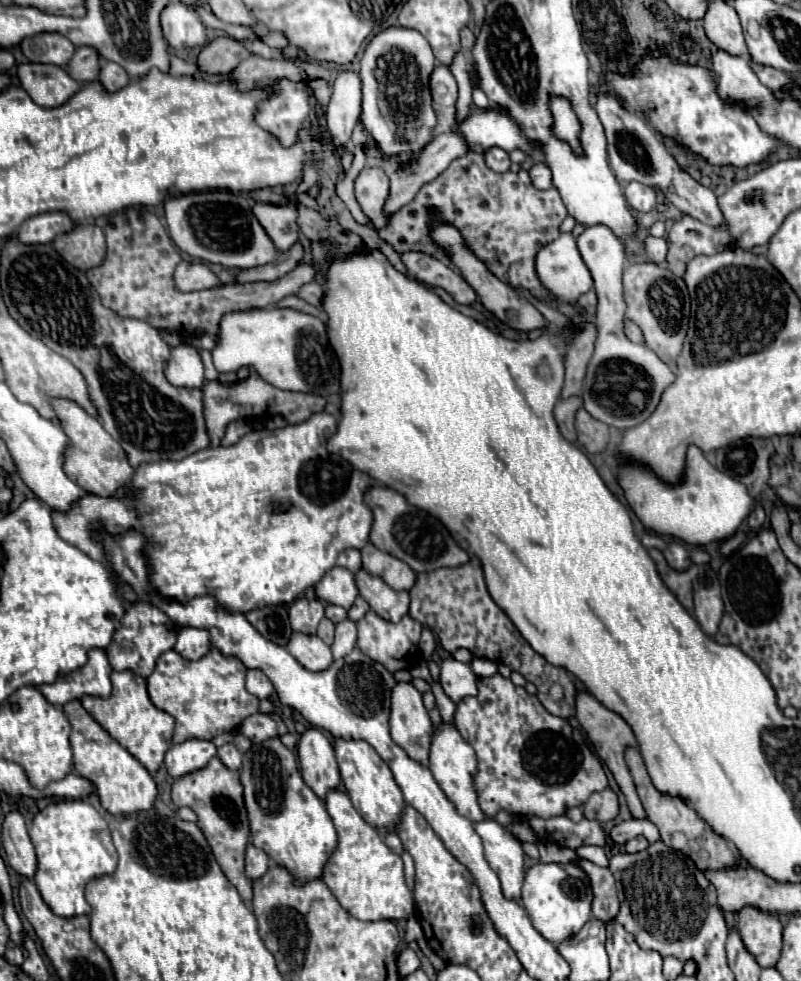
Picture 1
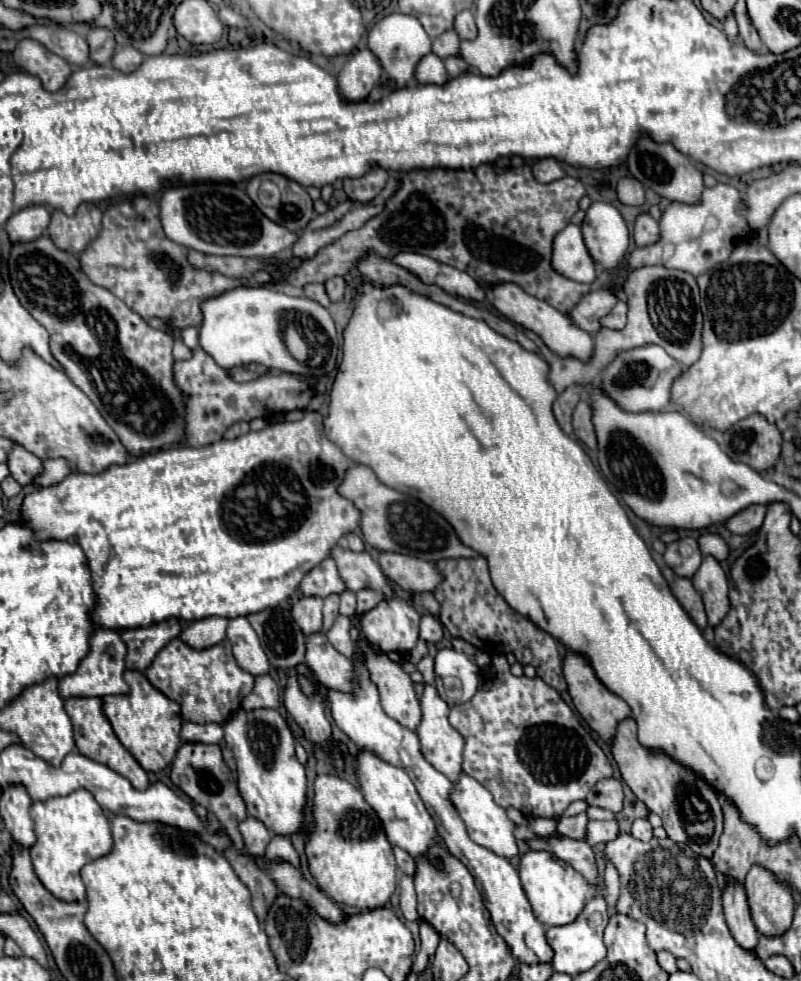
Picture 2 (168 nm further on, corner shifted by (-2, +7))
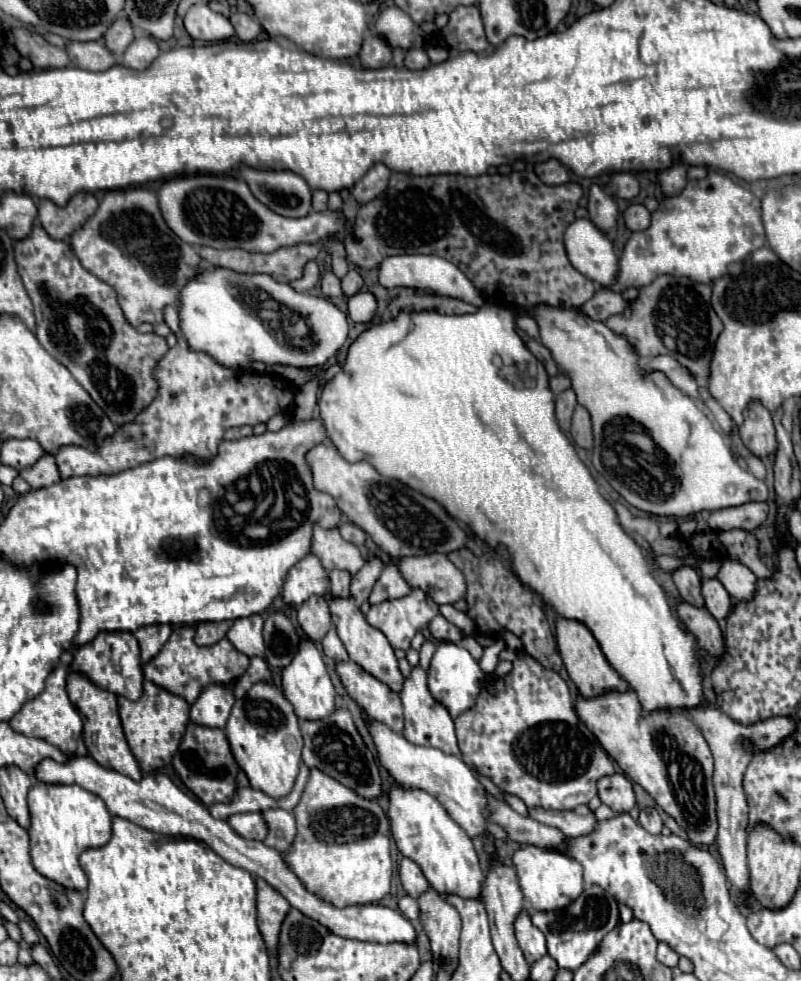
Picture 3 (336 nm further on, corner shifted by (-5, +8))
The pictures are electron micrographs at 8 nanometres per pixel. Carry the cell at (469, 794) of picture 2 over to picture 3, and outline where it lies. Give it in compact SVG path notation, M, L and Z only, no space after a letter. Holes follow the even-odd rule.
M363 713L363 719L367 723L369 735L373 737L373 743L379 753L381 765L391 773L391 777L397 781L399 787L403 789L421 789L433 795L451 815L453 821L459 823L459 827L469 835L469 837L479 837L487 831L487 819L483 815L485 809L485 789L483 785L475 779L473 771L455 755L447 755L439 749L433 747L419 747L413 743L407 743L403 735L391 731L387 725L369 719Z

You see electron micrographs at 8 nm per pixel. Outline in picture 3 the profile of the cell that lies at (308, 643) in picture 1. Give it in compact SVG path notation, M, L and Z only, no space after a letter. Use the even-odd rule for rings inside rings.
M337 663L337 673L347 687L351 699L371 717L395 733L403 733L403 705L399 693L391 691L385 683L363 671L357 663Z

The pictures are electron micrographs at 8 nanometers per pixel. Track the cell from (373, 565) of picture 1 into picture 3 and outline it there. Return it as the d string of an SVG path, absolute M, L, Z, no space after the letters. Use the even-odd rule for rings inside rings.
M447 555L403 557L401 575L411 587L427 591L435 603L457 603L467 589L463 573L447 559Z

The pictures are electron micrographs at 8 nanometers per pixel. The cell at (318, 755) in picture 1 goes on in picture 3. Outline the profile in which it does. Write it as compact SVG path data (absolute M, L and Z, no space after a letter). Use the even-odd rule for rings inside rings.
M303 639L303 643L299 643L299 651L295 653L295 659L283 669L281 687L301 721L323 719L335 709L335 689L333 689L331 677L325 669L323 655L319 653L319 649L315 647L315 643L311 639Z

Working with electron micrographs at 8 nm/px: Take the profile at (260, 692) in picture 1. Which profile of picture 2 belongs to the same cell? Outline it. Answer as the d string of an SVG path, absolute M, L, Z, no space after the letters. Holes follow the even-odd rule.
M232 618L228 622L228 640L232 642L236 662L252 676L266 676L270 670L268 658L260 646L254 628L246 618Z

